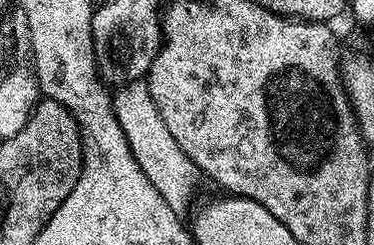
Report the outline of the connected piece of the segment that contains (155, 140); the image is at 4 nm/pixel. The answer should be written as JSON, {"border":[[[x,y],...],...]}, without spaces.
{"border":[[[131,80],[126,85],[117,87],[112,101],[116,120],[120,120],[120,128],[124,128],[128,148],[132,148],[136,164],[144,168],[144,176],[152,180],[152,188],[156,188],[156,192],[160,192],[160,196],[168,200],[168,208],[172,208],[172,212],[176,212],[179,216],[186,216],[186,213],[189,215],[190,205],[194,202],[194,193],[198,190],[200,171],[180,148],[180,144],[172,140],[172,132],[168,132],[164,120],[160,120],[156,100],[152,100],[150,95],[149,81]]]}

